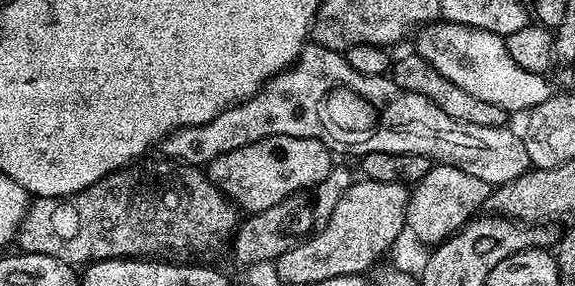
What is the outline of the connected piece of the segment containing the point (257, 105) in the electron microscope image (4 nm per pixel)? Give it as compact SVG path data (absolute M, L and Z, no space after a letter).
M308 44L295 64L274 75L254 97L229 106L206 124L183 126L182 129L167 134L159 142L158 150L165 159L175 160L186 166L204 168L226 152L234 152L246 144L254 144L270 136L317 138L329 148L337 146L340 150L349 150L350 153L356 154L355 156L363 156L370 152L424 154L437 163L460 166L462 172L470 172L470 176L478 176L478 180L486 180L489 187L495 188L527 174L530 169L523 137L508 129L504 126L482 128L478 124L454 120L446 116L446 112L442 112L442 108L438 108L430 100L414 92L401 90L391 77L383 74L362 76L362 72L354 72L354 68L346 64L343 53L328 50L325 46Z

